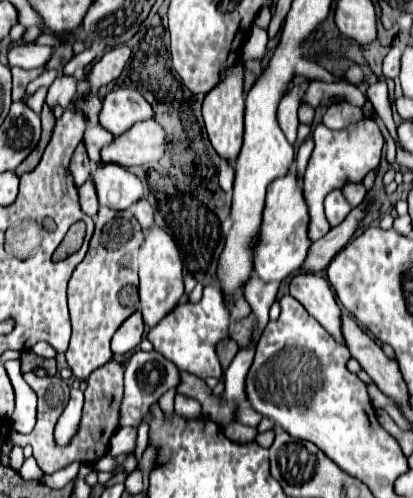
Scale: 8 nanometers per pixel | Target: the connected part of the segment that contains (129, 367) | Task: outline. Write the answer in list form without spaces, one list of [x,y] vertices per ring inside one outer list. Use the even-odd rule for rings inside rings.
[[[135,350],[129,362],[125,364],[125,402],[121,406],[121,426],[139,426],[149,408],[165,394],[169,388],[175,388],[179,382],[179,370],[171,362],[165,362],[161,354]]]

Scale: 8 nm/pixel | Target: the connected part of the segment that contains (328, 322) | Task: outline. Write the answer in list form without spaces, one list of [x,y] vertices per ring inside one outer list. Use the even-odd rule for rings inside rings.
[[[313,272],[295,274],[289,284],[289,292],[293,298],[297,298],[307,308],[307,312],[319,324],[325,326],[325,330],[329,334],[333,334],[339,342],[343,342],[343,338],[339,334],[341,308],[335,300],[335,294],[333,294],[329,282],[321,274],[313,274]]]

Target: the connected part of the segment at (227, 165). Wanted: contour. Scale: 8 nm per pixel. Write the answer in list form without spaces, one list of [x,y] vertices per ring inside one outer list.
[[[221,159],[219,165],[219,184],[225,192],[230,192],[233,189],[233,183],[235,178],[235,170],[233,163],[228,160]]]

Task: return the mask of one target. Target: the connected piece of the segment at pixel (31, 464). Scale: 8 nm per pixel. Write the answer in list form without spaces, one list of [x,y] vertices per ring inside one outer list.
[[[33,456],[25,460],[25,464],[17,470],[17,474],[19,474],[23,480],[41,480],[41,478],[43,478],[43,472],[41,472],[41,468],[37,466],[37,462],[35,462]]]

